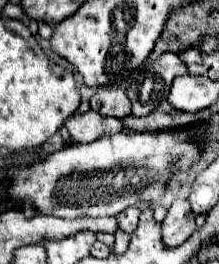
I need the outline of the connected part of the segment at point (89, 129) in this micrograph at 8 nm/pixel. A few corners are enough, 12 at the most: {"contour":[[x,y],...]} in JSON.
{"contour":[[96,111],[64,121],[74,143],[122,131],[124,123]]}

